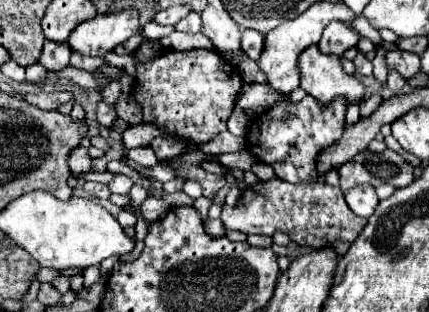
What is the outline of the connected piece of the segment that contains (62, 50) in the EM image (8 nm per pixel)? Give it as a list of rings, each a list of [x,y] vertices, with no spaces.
[[[45,42],[39,64],[43,64],[51,72],[59,72],[69,64],[69,56],[71,56],[71,48],[69,48],[67,42],[63,42],[63,44]]]

